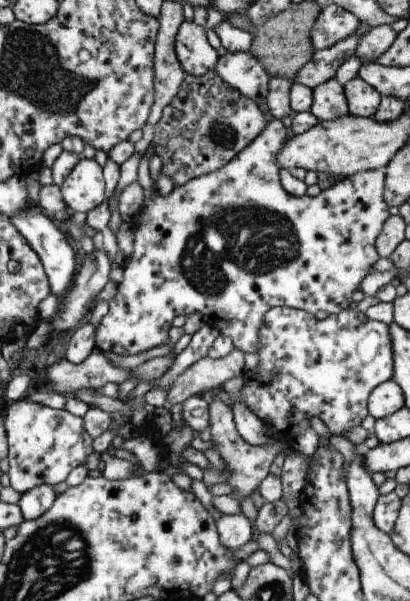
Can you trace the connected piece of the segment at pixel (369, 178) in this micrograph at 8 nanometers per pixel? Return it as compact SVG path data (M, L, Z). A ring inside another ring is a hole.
M273 118L270 122L265 124L263 131L250 144L247 144L241 152L239 152L227 165L211 172L203 174L181 186L174 186L174 188L167 194L167 196L159 196L149 178L145 178L145 160L139 162L139 170L137 170L137 180L142 189L142 205L138 213L137 220L133 225L133 252L125 258L122 264L123 278L117 285L115 296L109 300L109 310L107 314L101 318L99 326L95 329L95 349L103 353L114 353L119 356L135 355L150 350L155 346L161 346L162 341L166 341L168 331L170 329L170 321L175 316L185 316L197 313L201 316L205 325L213 326L218 335L229 338L234 347L243 354L251 354L257 352L257 344L259 344L259 326L263 322L263 314L267 313L274 307L290 307L291 309L298 309L307 312L309 315L315 312L325 312L327 315L332 313L339 313L348 308L352 302L351 296L359 286L359 282L363 280L363 276L369 273L371 266L377 262L379 256L377 255L374 243L383 222L390 216L387 204L383 201L383 184L384 174L379 170L367 170L353 174L349 177L344 177L335 182L333 186L325 190L321 190L317 196L310 198L309 196L293 197L287 194L278 178L278 168L275 166L275 154L281 150L283 142L289 135L289 131L283 127L280 120ZM207 234L220 234L223 240L223 250L220 252L213 252L207 246L205 236Z

